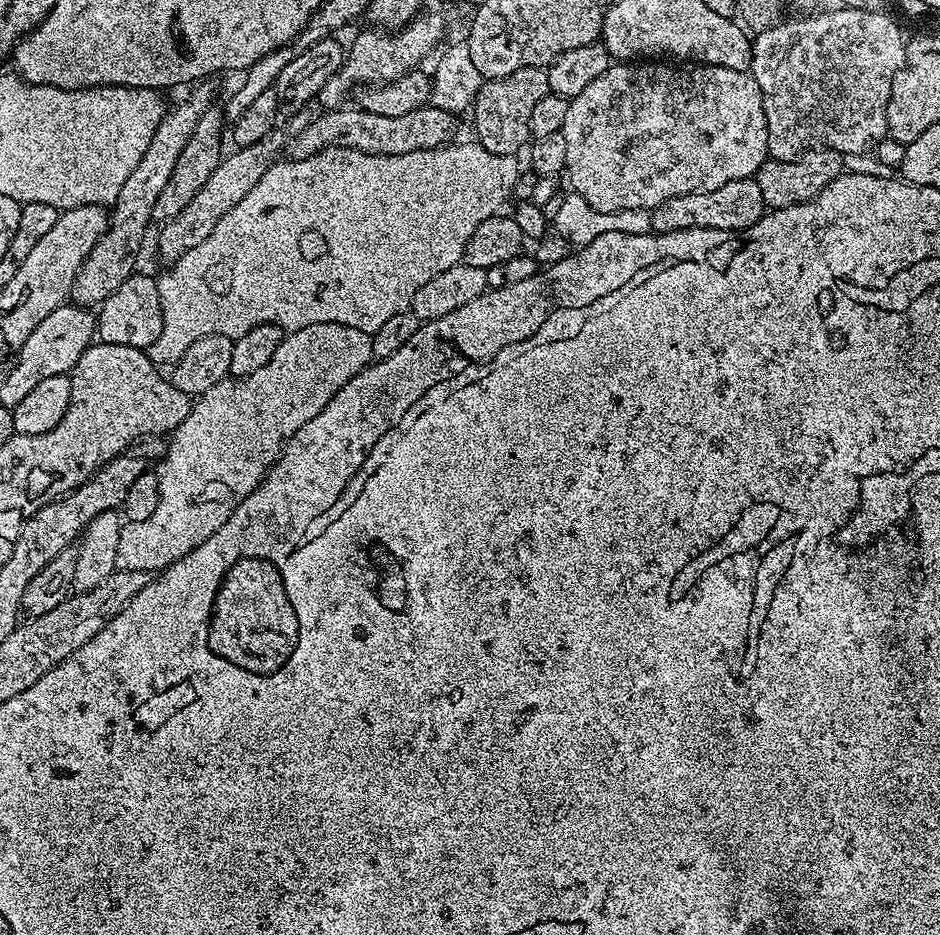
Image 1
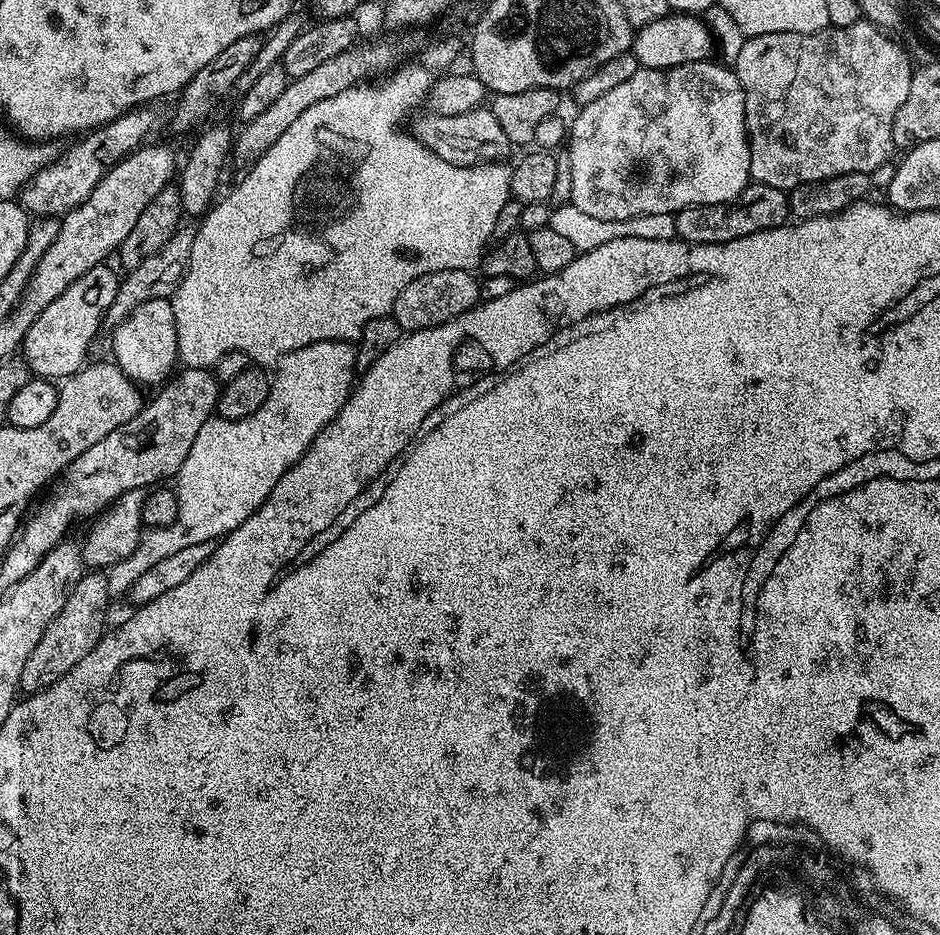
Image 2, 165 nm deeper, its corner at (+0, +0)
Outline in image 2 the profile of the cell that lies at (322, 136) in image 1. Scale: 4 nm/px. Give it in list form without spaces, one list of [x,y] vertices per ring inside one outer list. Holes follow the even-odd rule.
[[[481,106],[466,114],[454,114],[453,116],[427,115],[417,115],[411,121],[413,124],[410,124],[410,131],[431,152],[438,154],[442,162],[450,162],[454,166],[463,168],[475,168],[481,164],[503,161],[504,155],[510,151],[506,133],[502,131],[502,126],[498,126],[498,118],[494,118],[491,107]]]

